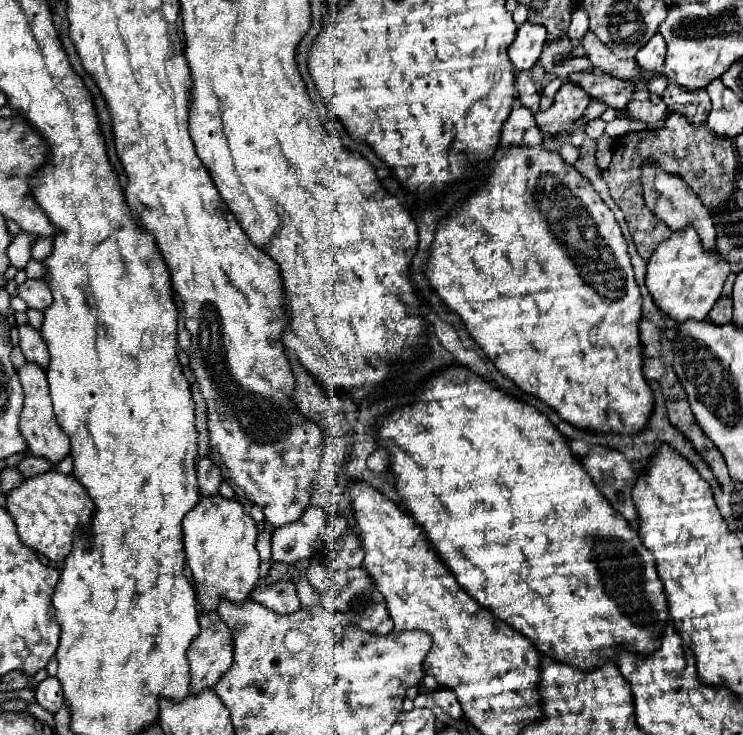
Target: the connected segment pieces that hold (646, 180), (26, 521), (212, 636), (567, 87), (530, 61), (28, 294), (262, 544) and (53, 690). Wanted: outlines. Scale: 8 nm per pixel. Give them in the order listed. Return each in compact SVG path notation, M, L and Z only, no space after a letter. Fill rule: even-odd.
M644 163L642 165L642 185L644 185L644 201L650 207L650 211L668 223L672 231L680 231L686 227L694 227L700 235L704 251L716 251L716 229L710 217L710 211L700 203L698 195L676 175L666 175L658 165Z
M48 471L26 479L20 487L6 495L6 509L12 515L20 539L36 553L46 555L52 561L64 561L72 551L74 533L90 533L90 519L94 503L86 489L72 477L58 471Z
M218 613L200 615L200 635L194 639L188 659L192 673L192 695L214 687L214 683L232 665L232 635Z
M566 81L562 89L556 93L552 107L548 107L546 111L538 111L534 117L538 127L546 135L570 133L574 123L582 117L588 103L590 103L590 97L578 85Z
M526 21L518 27L516 39L508 47L508 57L516 71L532 69L538 63L544 47L544 39L546 39L546 31L540 25L532 25Z
M28 279L18 287L18 297L22 297L28 307L44 311L48 305L52 305L52 293L44 279Z
M268 531L258 533L258 553L260 553L262 561L270 561L272 549L270 549L270 533Z
M46 677L38 689L36 689L36 701L40 707L44 707L46 711L50 713L56 713L62 703L64 703L64 697L62 697L62 689L60 689L60 683L58 679L54 677Z

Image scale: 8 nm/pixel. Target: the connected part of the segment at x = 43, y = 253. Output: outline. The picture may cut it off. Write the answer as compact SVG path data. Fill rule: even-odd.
M38 237L36 243L32 245L32 259L44 261L52 253L52 245L50 243L54 245L54 239L50 241L50 237Z

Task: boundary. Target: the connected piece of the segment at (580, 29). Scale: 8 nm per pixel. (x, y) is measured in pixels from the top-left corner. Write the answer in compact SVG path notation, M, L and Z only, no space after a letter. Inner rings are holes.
M578 7L572 15L572 23L570 23L570 29L568 29L568 37L572 41L572 51L578 45L582 45L582 37L586 35L586 31L588 31L588 13L582 7Z

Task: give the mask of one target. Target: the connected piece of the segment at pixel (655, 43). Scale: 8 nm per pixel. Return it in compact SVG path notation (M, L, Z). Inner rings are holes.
M656 33L638 53L636 53L636 61L644 71L656 73L654 69L664 65L664 57L666 57L666 43L664 37L660 33Z

